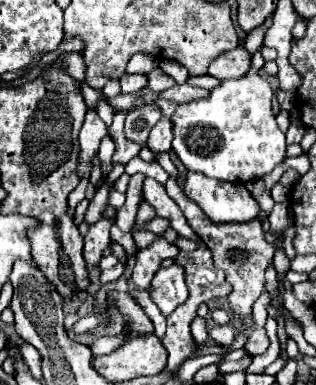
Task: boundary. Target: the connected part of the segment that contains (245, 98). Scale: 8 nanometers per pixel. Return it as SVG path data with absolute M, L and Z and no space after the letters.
M262 47L252 56L248 76L222 80L206 98L188 104L168 104L154 100L162 116L172 116L174 140L172 148L190 172L200 172L208 178L226 180L232 184L246 184L262 178L286 156L286 138L276 126L272 112L272 88L259 75L265 64Z

